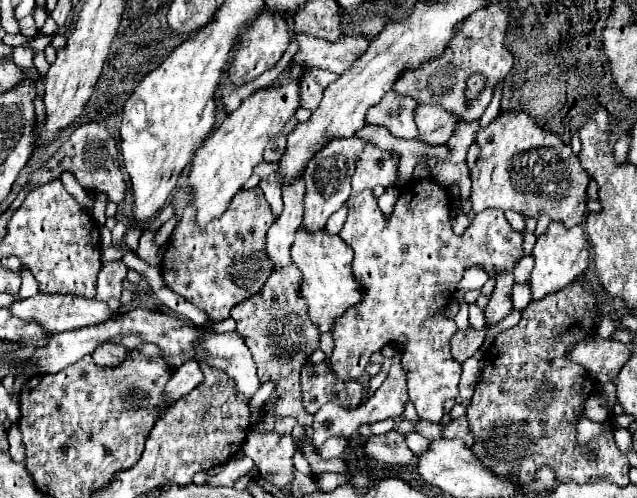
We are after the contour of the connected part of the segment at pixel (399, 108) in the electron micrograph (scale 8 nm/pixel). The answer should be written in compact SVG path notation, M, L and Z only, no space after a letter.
M390 92L384 100L372 106L366 114L366 124L380 124L390 130L396 138L416 140L416 122L414 122L414 108L418 102L408 96L400 96Z

